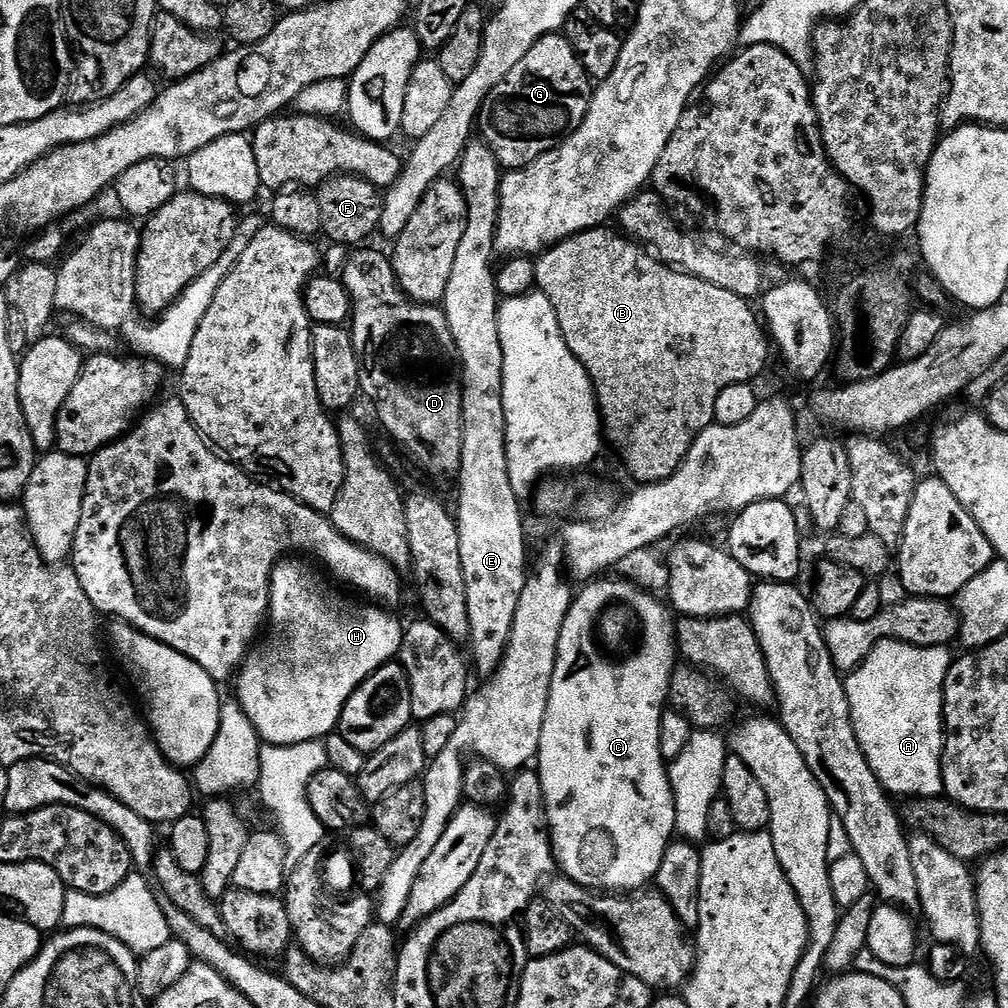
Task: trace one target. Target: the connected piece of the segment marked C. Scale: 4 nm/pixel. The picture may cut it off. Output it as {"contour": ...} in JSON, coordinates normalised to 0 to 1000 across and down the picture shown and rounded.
{"contour":[[[603,573],[588,574],[576,582],[579,583],[576,587],[570,588],[567,603],[562,609],[562,617],[558,617],[550,673],[546,677],[546,692],[542,700],[542,712],[538,716],[534,765],[538,776],[540,800],[544,804],[548,845],[552,849],[555,864],[576,877],[578,881],[594,883],[600,887],[627,887],[650,874],[653,859],[657,859],[657,847],[661,847],[663,838],[671,829],[671,797],[667,791],[667,777],[663,775],[660,743],[656,739],[655,714],[665,694],[667,669],[673,662],[673,644],[668,612],[663,612],[664,604],[659,604],[651,596],[654,594],[648,588],[640,587],[638,583],[618,573],[599,574]]]}

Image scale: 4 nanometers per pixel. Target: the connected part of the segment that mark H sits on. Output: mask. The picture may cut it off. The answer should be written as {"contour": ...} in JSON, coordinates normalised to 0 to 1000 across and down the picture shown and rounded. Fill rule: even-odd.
{"contour":[[[283,554],[270,566],[266,590],[266,632],[264,627],[243,651],[232,675],[233,693],[263,739],[304,737],[330,729],[347,688],[351,688],[351,685],[355,685],[357,678],[367,673],[371,665],[392,656],[401,636],[401,623],[385,608],[388,606],[377,601],[356,603],[353,599],[340,599],[331,588],[321,583],[310,588],[310,563],[301,558],[306,559],[298,554]]]}

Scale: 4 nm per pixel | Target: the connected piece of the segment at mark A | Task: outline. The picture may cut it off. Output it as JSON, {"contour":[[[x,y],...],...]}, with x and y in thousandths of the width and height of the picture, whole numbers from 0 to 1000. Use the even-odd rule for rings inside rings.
{"contour":[[[874,635],[872,639],[867,641],[867,645],[861,652],[853,658],[853,662],[847,666],[840,668],[837,675],[837,684],[839,685],[839,692],[843,700],[843,708],[845,709],[845,719],[849,725],[849,731],[853,737],[855,748],[859,748],[859,756],[863,756],[863,764],[867,764],[867,768],[873,773],[873,777],[877,779],[877,785],[886,791],[897,790],[893,792],[916,792],[918,790],[937,790],[937,773],[935,772],[935,748],[937,747],[937,678],[938,677],[938,669],[940,663],[945,657],[945,648],[940,648],[939,642],[936,643],[912,643],[906,639],[897,639],[893,635]]]}

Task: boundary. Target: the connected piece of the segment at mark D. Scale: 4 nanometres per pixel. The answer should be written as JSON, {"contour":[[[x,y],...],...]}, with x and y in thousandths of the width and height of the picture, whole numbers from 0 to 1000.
{"contour":[[[357,244],[346,249],[345,258],[339,271],[339,277],[343,288],[349,297],[349,313],[347,314],[347,328],[349,338],[353,344],[353,350],[357,356],[357,388],[362,394],[369,396],[369,401],[373,404],[373,413],[377,416],[377,421],[422,464],[425,468],[430,468],[433,472],[451,473],[456,467],[456,455],[458,454],[458,383],[456,382],[456,352],[450,343],[450,331],[446,331],[446,323],[442,319],[442,312],[439,305],[430,304],[425,300],[414,300],[404,294],[397,287],[397,278],[393,275],[393,269],[388,257],[381,254],[373,246]]]}

